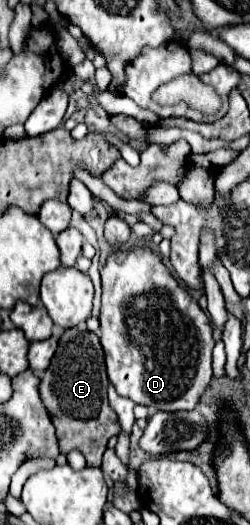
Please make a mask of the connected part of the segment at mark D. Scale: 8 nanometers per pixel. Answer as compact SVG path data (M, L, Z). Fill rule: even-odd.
M150 249L112 253L100 275L100 343L116 393L160 411L194 409L212 377L214 337L208 315Z

